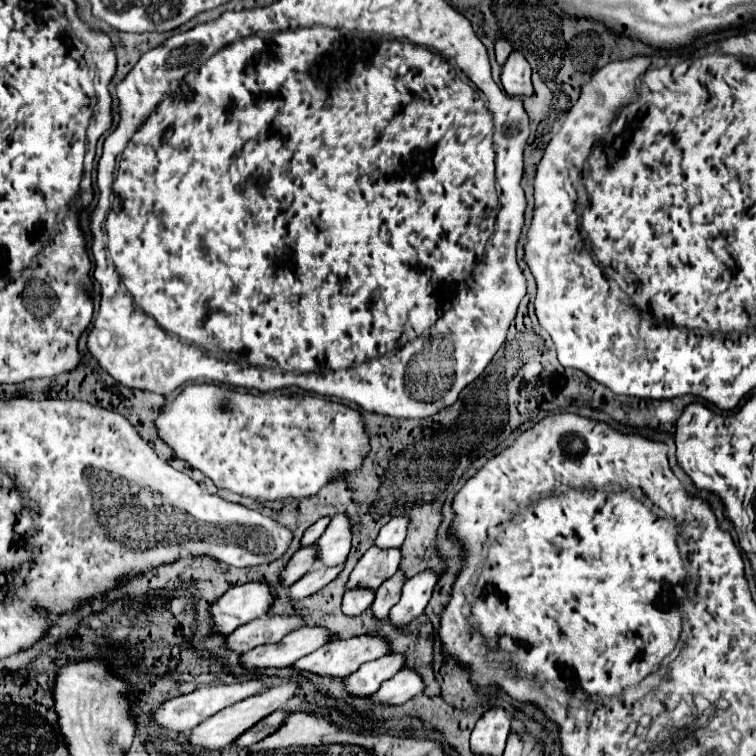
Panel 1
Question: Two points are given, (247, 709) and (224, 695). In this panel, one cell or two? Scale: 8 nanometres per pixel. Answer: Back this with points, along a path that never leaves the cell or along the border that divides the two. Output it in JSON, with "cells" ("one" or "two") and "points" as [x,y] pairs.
{"cells":"two","points":[[189,731],[192,731],[192,728],[201,724],[210,716],[217,714],[220,710],[267,690]]}

